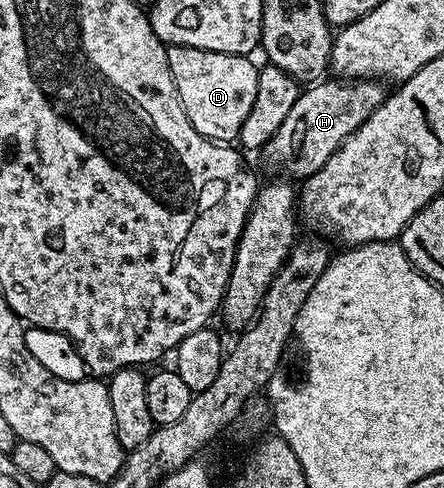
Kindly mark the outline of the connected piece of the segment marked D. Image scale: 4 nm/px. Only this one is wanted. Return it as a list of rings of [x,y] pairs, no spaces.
[[[189,46],[169,49],[170,72],[186,116],[196,131],[212,142],[232,144],[239,139],[240,129],[254,105],[258,89],[260,71],[252,60],[243,54],[210,52]]]

